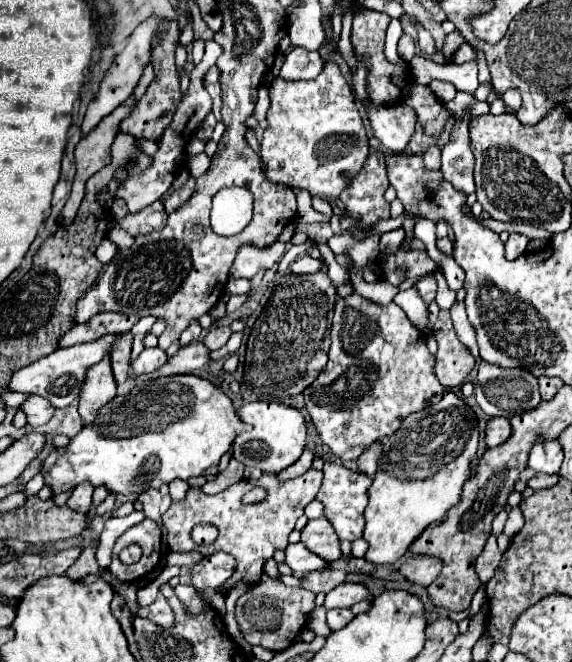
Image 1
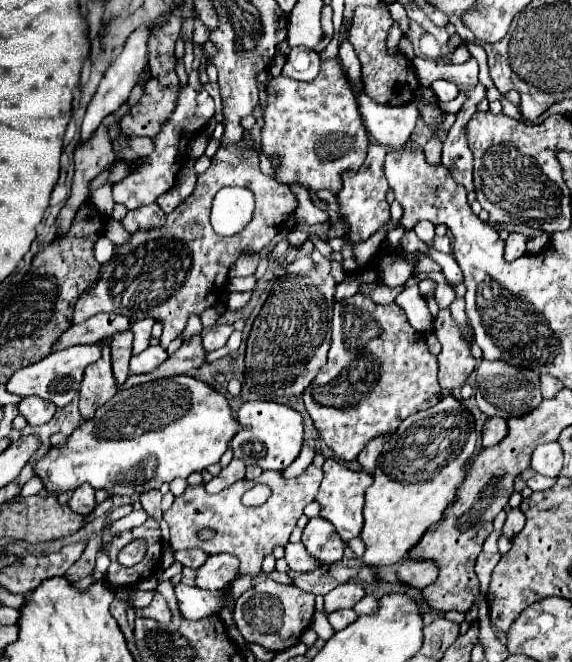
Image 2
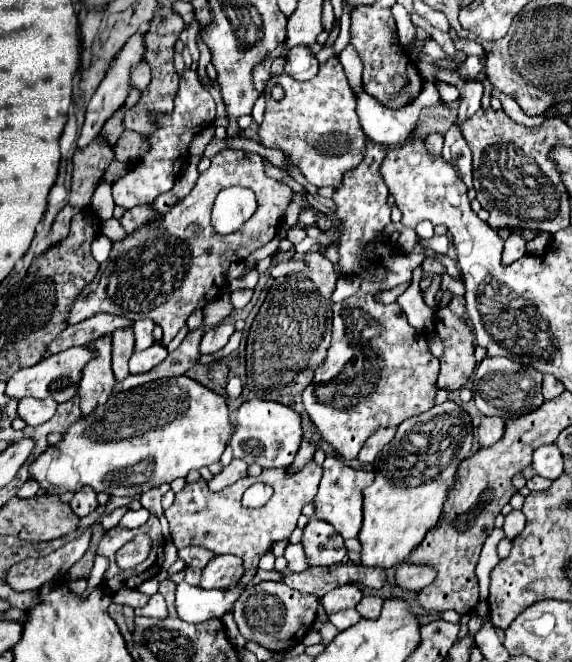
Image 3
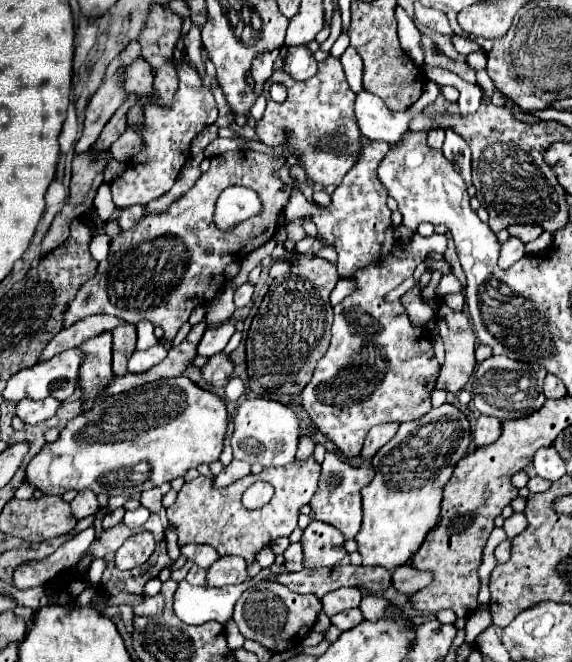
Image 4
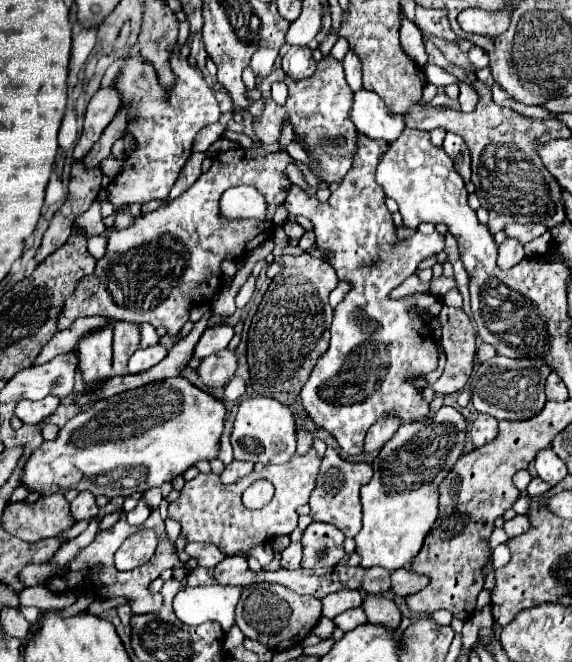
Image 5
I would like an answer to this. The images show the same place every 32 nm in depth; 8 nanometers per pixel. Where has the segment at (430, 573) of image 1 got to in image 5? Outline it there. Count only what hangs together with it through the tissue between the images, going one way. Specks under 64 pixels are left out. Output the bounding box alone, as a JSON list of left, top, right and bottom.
[392,568,428,596]

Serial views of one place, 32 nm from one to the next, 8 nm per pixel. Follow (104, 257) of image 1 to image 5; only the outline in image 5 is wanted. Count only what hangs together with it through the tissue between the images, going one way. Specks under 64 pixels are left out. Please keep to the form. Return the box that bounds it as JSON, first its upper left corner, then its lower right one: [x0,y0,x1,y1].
[88,236,106,260]

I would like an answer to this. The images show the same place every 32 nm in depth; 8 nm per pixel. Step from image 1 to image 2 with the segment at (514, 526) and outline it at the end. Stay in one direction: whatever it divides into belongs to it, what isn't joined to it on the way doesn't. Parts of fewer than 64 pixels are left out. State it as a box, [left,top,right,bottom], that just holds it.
[502,508,524,538]

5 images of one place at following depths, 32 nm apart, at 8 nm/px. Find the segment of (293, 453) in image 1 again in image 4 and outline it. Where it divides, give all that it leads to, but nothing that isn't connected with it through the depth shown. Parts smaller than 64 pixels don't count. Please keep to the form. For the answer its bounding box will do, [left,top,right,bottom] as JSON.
[232,398,300,468]

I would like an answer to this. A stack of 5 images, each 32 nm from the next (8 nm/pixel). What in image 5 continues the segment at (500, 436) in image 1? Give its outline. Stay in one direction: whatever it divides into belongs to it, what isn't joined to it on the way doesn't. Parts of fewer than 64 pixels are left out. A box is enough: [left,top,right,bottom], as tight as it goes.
[470,414,498,448]

